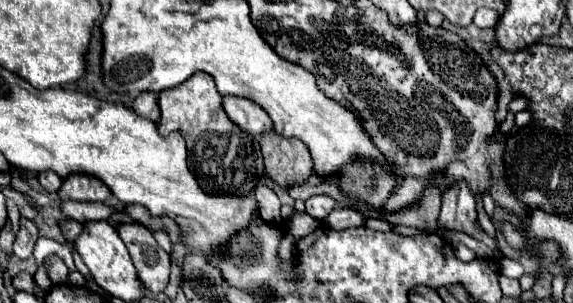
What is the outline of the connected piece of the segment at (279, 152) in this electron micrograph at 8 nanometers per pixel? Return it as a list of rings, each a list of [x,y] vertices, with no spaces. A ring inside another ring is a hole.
[[[274,130],[260,136],[266,174],[282,188],[304,184],[314,174],[310,152],[296,138],[282,138]]]

